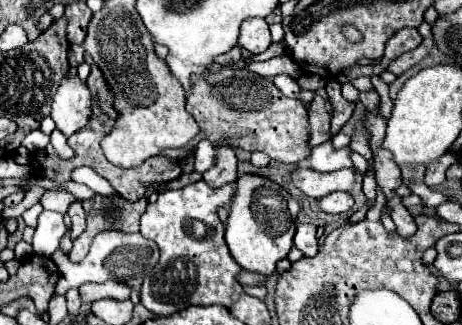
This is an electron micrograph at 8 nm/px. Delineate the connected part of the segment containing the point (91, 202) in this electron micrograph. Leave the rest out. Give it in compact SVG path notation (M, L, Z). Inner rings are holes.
M95 194L89 200L83 200L83 208L87 214L87 228L79 238L73 240L73 248L69 252L69 260L78 263L85 258L85 252L91 246L95 234L105 230L121 230L121 232L139 232L139 218L147 208L147 198L139 198L137 202L129 202L121 198L121 194L101 196Z

